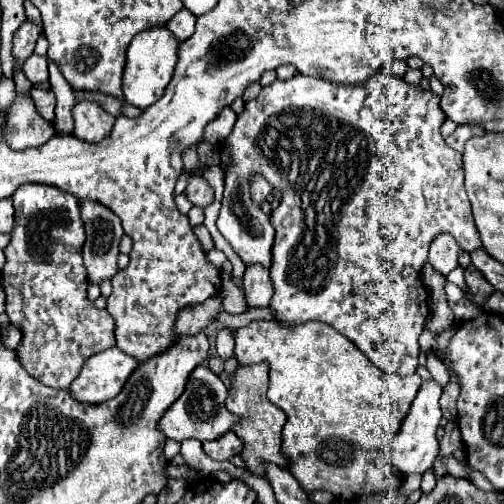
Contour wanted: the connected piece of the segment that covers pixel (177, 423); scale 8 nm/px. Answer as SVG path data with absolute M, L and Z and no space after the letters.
M198 366L190 374L190 380L186 384L184 394L160 418L158 430L164 432L166 438L176 440L176 442L182 442L186 438L196 438L200 442L204 442L204 440L216 440L224 432L228 432L232 428L232 424L236 424L236 416L232 416L226 410L224 400L226 400L226 386L224 386L224 382L208 366Z

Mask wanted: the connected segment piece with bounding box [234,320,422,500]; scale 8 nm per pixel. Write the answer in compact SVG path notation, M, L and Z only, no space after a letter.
M268 320L268 322L250 322L248 326L244 328L238 328L236 330L236 350L234 350L238 362L242 366L252 366L252 364L260 364L260 362L266 362L270 366L268 370L268 400L272 404L276 404L278 408L282 408L288 416L288 422L284 424L284 430L282 430L282 436L284 436L284 442L282 442L282 452L288 456L290 460L290 474L298 480L300 488L304 492L314 492L314 490L326 490L330 494L334 494L334 498L340 498L340 500L356 500L360 496L366 496L366 494L378 494L378 492L386 492L390 488L396 488L402 484L402 476L400 472L396 472L396 468L392 468L388 464L388 456L382 452L382 444L384 444L384 438L392 438L404 416L408 414L408 408L412 404L412 400L416 398L418 394L418 388L422 384L420 376L418 374L412 374L412 376L406 376L406 378L400 378L396 374L388 374L388 372L380 372L380 368L376 368L346 336L340 336L340 332L336 332L334 328L330 328L328 324L320 324L320 322L304 322L304 324L298 324L298 326L292 326L292 328L278 328L276 322Z

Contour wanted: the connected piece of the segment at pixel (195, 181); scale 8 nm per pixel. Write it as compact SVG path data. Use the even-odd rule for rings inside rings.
M190 174L184 194L194 206L202 206L202 208L210 206L210 202L214 200L214 188L204 180L202 174Z

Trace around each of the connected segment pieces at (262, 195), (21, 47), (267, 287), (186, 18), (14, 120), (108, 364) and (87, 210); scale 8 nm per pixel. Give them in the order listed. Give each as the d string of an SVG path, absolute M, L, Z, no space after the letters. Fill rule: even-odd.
M254 174L252 178L250 178L250 194L252 194L252 200L260 206L264 200L266 200L266 196L272 192L272 186L264 180L264 176L262 174Z
M26 20L26 22L16 30L12 54L14 54L14 58L16 58L20 64L24 64L26 56L30 56L30 54L34 52L36 40L42 36L40 32L42 32L40 26L34 24L34 22L30 22L30 20Z
M260 266L246 268L244 272L244 296L250 308L264 308L272 298L272 282L268 280L268 270Z
M182 8L170 22L168 22L168 30L174 34L174 38L178 42L184 42L186 38L190 38L194 34L194 26L196 26L196 16L192 16L192 12L188 12L186 8Z
M18 96L10 108L8 124L4 128L4 140L10 148L24 150L42 146L54 136L52 124L46 122L34 108L32 98Z
M110 348L108 352L90 356L76 380L70 384L68 392L80 404L106 402L118 396L136 364L138 360L132 360L118 348Z
M90 200L80 202L80 214L86 226L82 256L88 280L92 284L112 280L118 272L118 242L124 236L120 218L112 210Z

